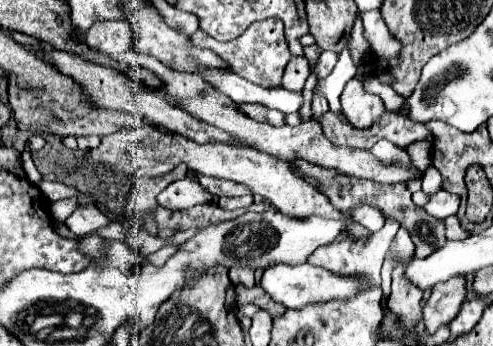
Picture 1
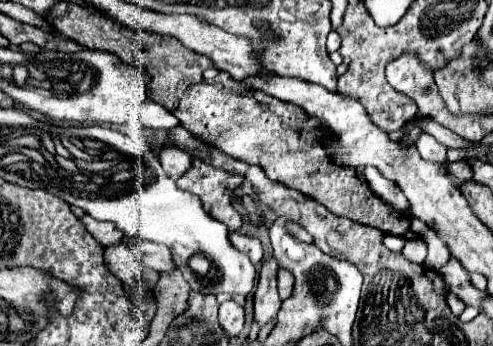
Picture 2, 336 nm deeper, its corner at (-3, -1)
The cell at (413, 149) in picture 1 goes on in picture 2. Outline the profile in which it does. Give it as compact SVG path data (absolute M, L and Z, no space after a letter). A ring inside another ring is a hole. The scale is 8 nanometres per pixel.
M449 163L449 165L447 165L447 171L449 171L449 177L451 177L455 183L473 179L471 167L469 167L467 163Z

